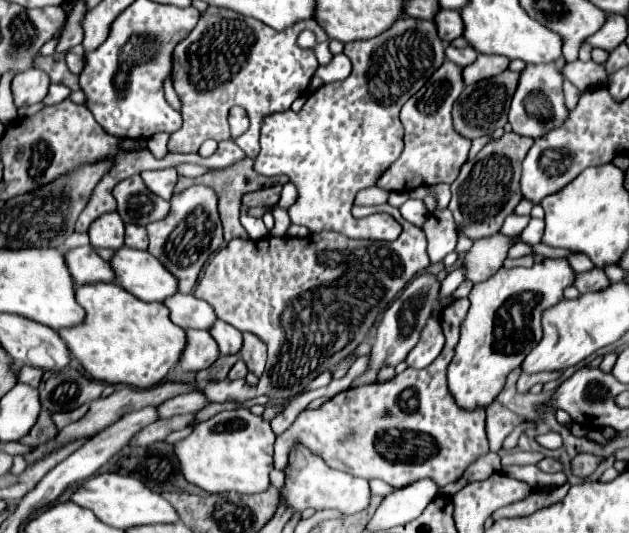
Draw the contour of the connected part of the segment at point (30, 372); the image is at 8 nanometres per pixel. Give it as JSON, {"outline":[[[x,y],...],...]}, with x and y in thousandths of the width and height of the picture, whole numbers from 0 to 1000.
{"outline":[[[35,687],[35,690],[32,690],[29,717],[35,717],[35,720],[45,720],[45,724],[51,724],[51,728],[60,728],[60,720],[64,720],[64,709],[67,709],[67,694],[60,694],[60,690],[51,690],[51,687]]]}

